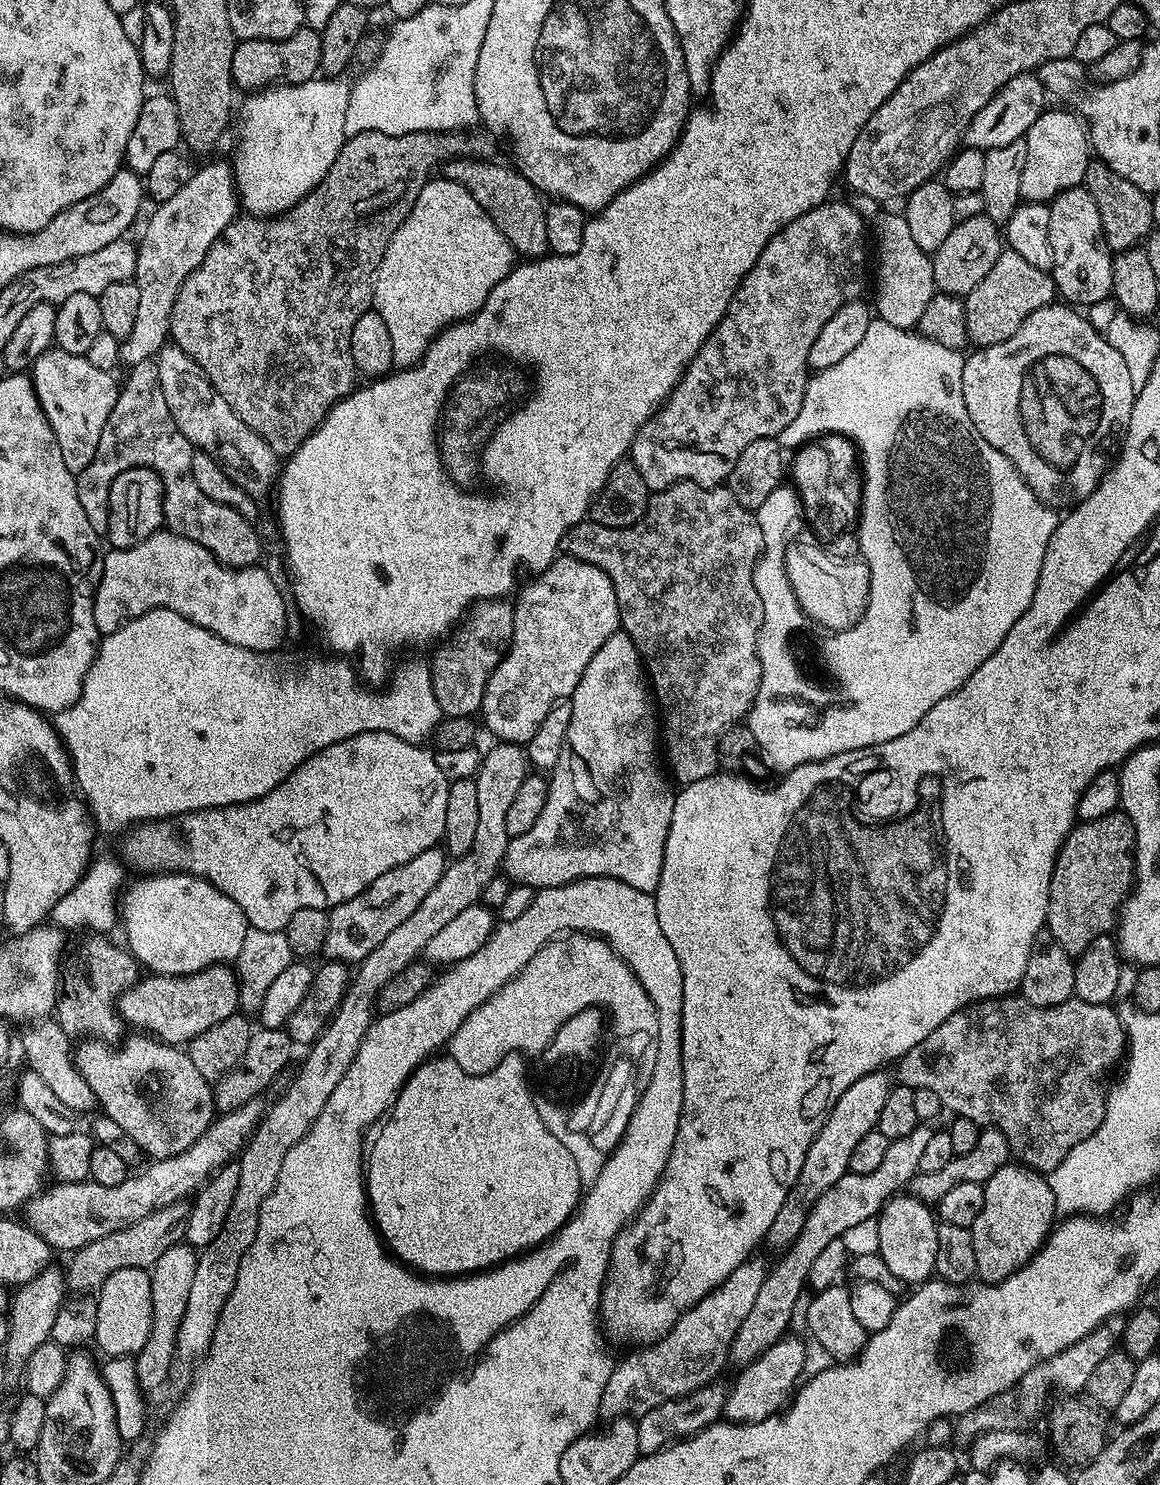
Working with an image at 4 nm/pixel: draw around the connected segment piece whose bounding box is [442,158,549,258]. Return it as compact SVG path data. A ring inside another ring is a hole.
M449 158L443 161L443 179L458 182L490 214L494 226L510 242L513 252L524 258L539 258L549 251L546 238L546 200L536 187L516 171L515 167L504 164L492 164L491 159Z

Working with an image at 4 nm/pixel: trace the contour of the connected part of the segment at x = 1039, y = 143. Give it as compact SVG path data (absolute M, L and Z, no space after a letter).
M1062 109L1045 110L1030 126L1030 130L1024 136L1026 142L1026 166L1022 166L1022 190L1020 199L1024 202L1043 204L1051 202L1059 192L1065 192L1071 188L1079 188L1084 183L1084 175L1090 163L1090 141L1087 127L1075 111L1063 112Z

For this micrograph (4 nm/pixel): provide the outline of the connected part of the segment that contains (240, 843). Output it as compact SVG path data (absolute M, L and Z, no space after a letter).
M384 732L358 733L356 736L328 744L315 756L309 756L278 787L257 800L245 804L232 804L227 808L204 808L201 812L184 812L180 816L170 816L166 820L149 820L135 825L123 837L123 839L125 838L125 861L123 860L123 863L129 869L131 869L130 867L137 868L140 874L187 872L189 876L202 878L218 890L222 890L222 894L226 894L226 898L230 898L237 904L249 925L257 927L258 930L283 932L287 929L290 918L294 918L294 914L298 914L298 910L303 908L331 910L334 906L362 894L362 890L366 890L370 886L370 882L374 882L374 878L382 878L382 874L386 874L386 870L394 870L398 866L410 862L410 858L418 858L418 854L437 847L444 840L446 798L448 797L450 781L438 768L435 755L432 752L428 753L426 748Z

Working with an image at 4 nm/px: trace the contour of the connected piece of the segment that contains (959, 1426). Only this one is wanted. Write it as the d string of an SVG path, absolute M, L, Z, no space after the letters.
M1114 1315L1106 1323L1098 1325L1090 1334L1086 1334L1086 1338L1074 1342L1074 1346L1054 1354L1049 1360L1042 1361L1041 1364L1035 1364L1013 1388L1008 1388L972 1412L959 1417L955 1421L957 1438L968 1442L973 1437L982 1435L983 1432L1027 1429L1027 1424L1040 1411L1040 1415L1045 1411L1046 1405L1049 1403L1048 1395L1052 1391L1060 1392L1056 1394L1083 1393L1090 1382L1090 1374L1094 1374L1098 1362L1102 1362L1102 1358L1106 1358L1106 1354L1110 1354L1117 1347L1118 1341L1124 1333L1125 1323L1123 1315Z

